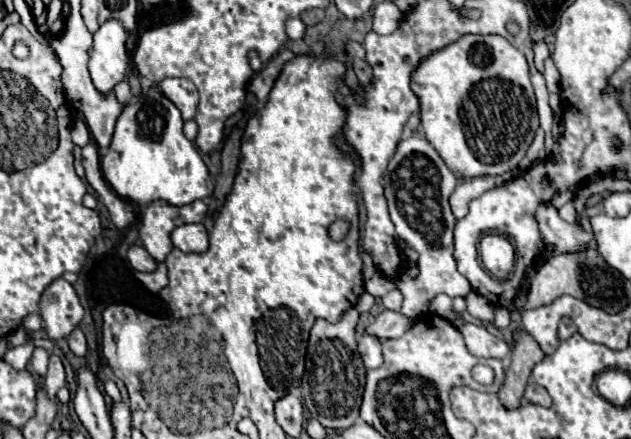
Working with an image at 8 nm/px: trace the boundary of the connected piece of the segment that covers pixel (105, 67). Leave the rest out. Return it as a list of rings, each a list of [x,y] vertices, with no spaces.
[[[108,19],[94,33],[88,71],[96,89],[102,93],[122,81],[128,71],[126,37],[128,33],[118,19]]]

